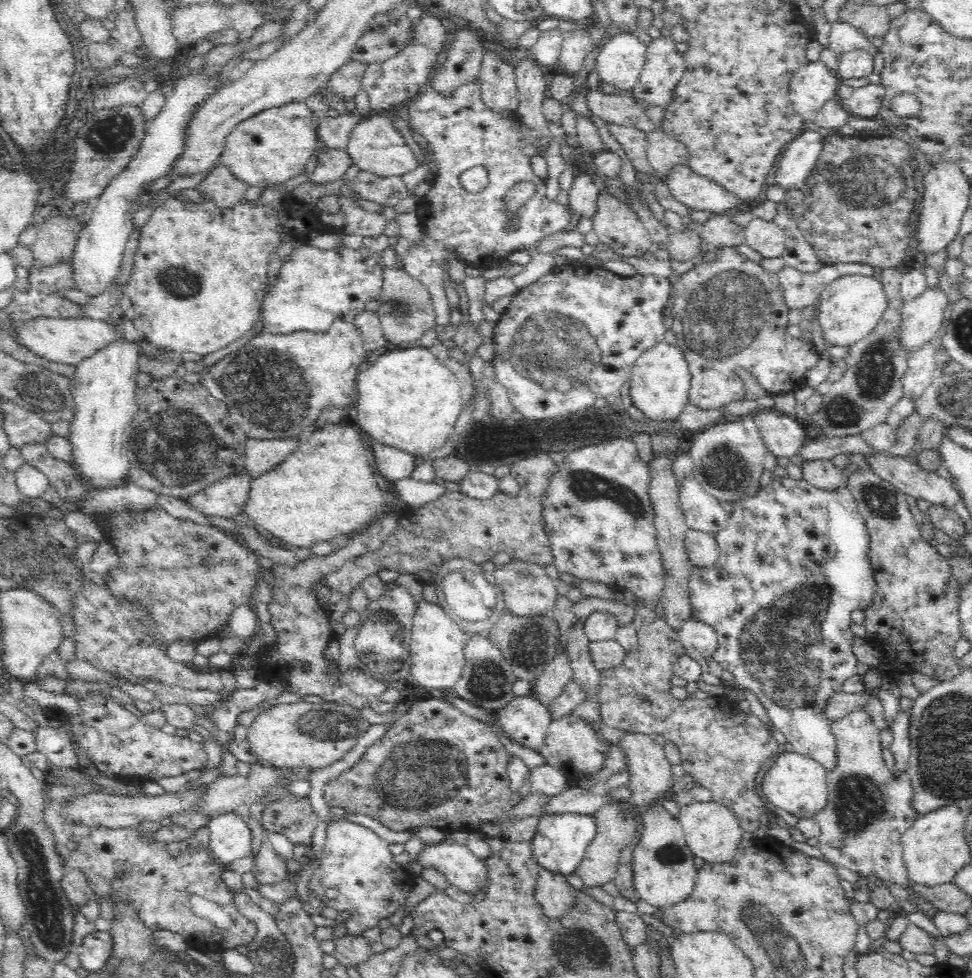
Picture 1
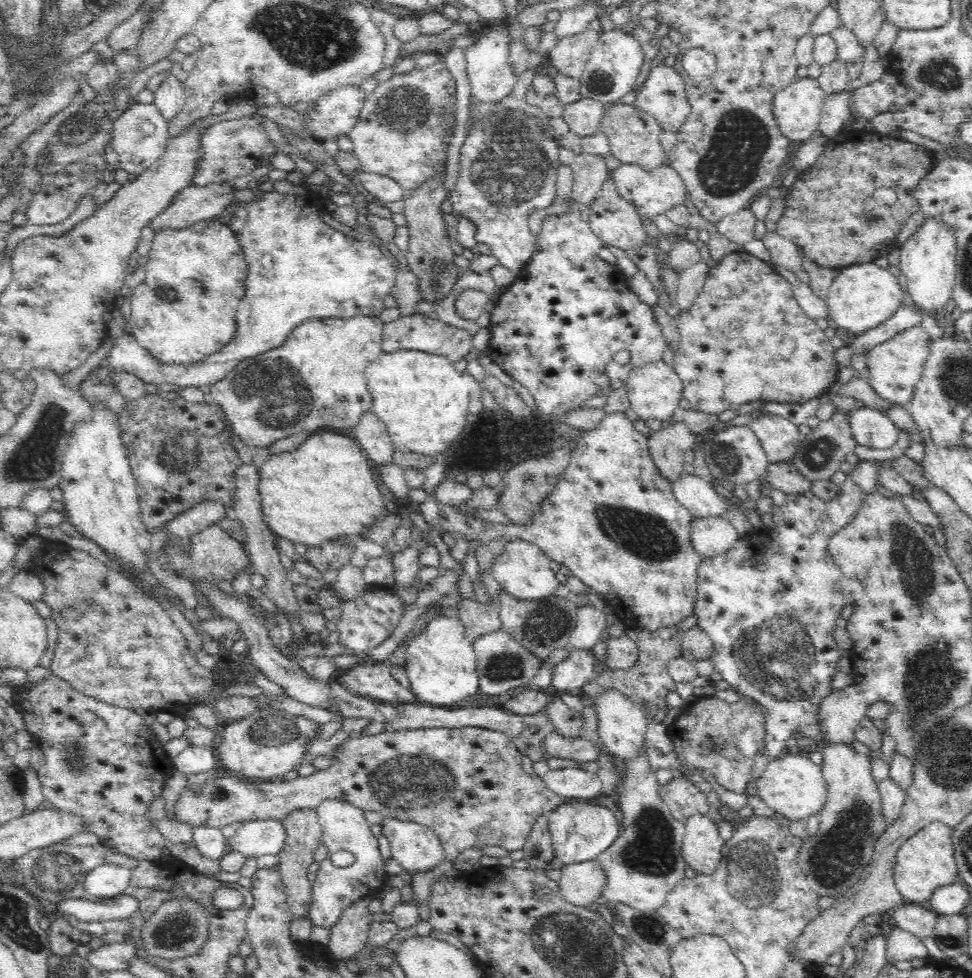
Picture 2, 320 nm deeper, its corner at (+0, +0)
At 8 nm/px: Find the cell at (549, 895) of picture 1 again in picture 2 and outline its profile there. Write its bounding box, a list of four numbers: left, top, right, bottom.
[524,817,564,870]

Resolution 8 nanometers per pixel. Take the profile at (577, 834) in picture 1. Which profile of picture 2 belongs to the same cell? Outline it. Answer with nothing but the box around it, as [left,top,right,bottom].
[548,800,620,866]

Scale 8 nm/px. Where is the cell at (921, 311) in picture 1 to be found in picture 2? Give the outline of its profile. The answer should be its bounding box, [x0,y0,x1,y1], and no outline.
[868,324,933,407]

